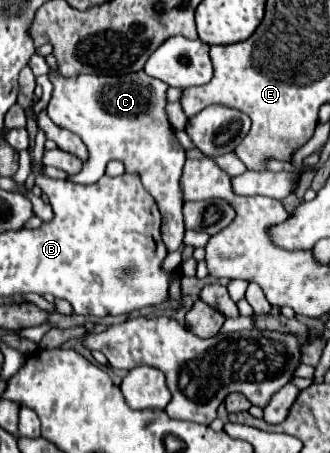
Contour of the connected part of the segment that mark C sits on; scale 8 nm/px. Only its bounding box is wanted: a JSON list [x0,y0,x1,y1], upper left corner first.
[44,54,186,252]

